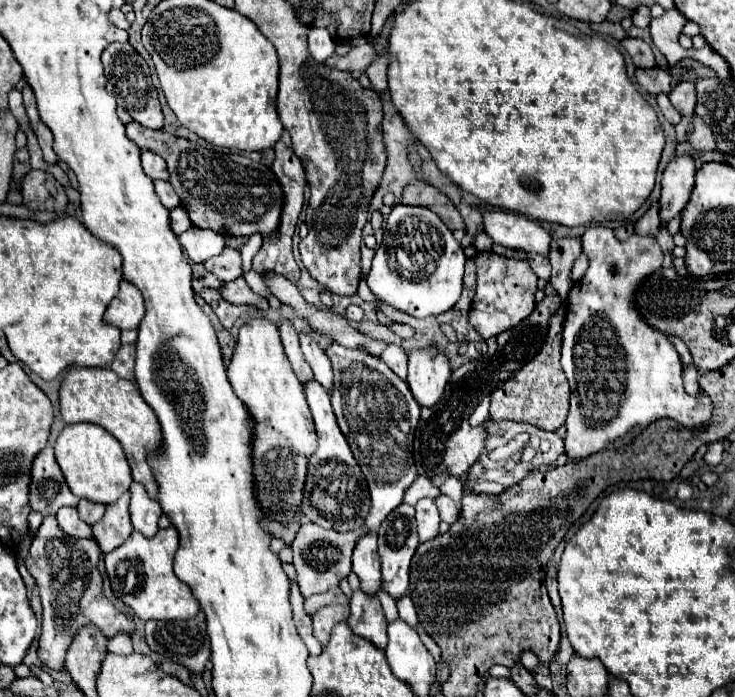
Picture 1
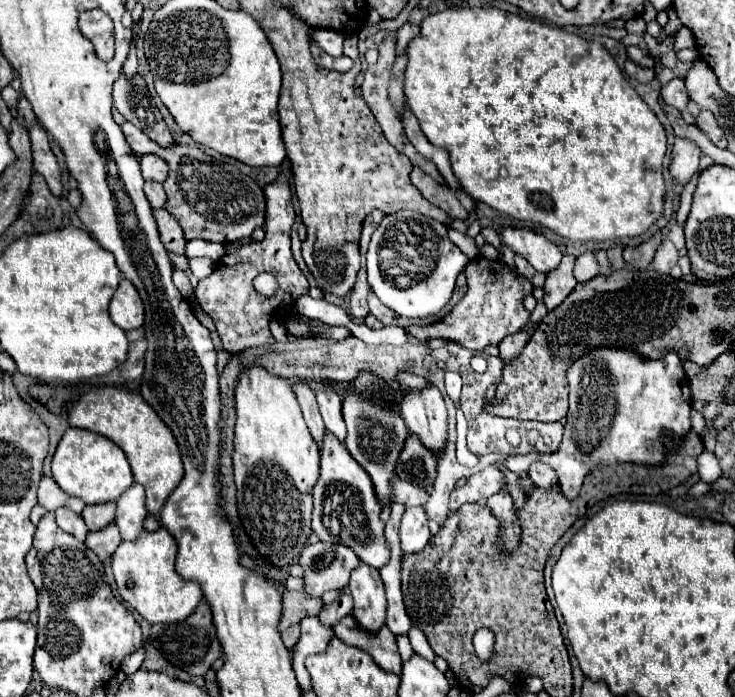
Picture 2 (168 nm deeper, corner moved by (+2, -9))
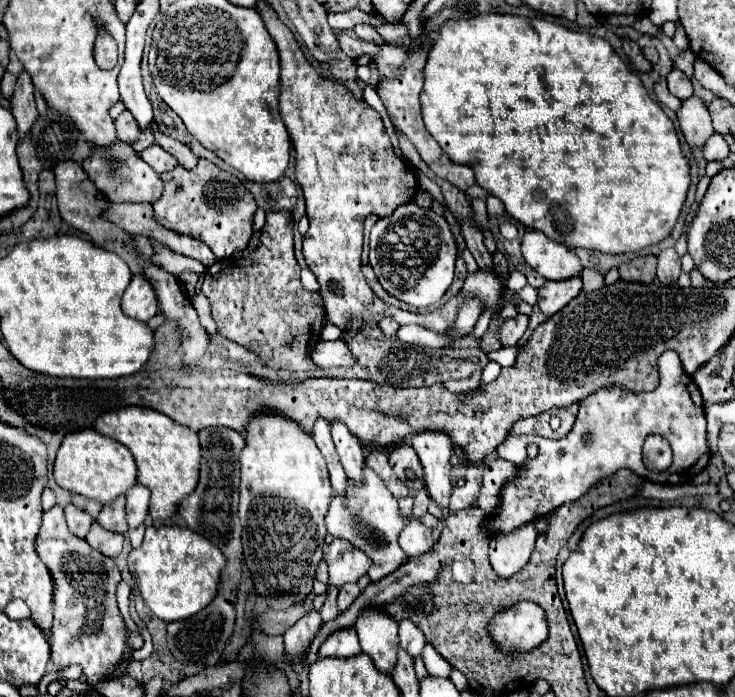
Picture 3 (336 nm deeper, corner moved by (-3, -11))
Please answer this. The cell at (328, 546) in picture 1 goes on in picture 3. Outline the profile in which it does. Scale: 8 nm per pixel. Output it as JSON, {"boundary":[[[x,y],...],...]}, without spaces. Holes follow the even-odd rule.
{"boundary":[[[334,540],[326,554],[324,562],[328,564],[328,586],[342,588],[348,582],[356,582],[364,576],[372,564],[372,560],[346,540]]]}

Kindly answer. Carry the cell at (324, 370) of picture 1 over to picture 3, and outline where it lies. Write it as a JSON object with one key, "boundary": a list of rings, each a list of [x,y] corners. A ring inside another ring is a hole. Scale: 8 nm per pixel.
{"boundary":[[[334,420],[332,424],[332,438],[336,444],[336,450],[340,454],[340,462],[346,470],[346,476],[360,482],[362,480],[362,464],[364,464],[364,448],[358,444],[358,438],[344,428],[342,422]]]}

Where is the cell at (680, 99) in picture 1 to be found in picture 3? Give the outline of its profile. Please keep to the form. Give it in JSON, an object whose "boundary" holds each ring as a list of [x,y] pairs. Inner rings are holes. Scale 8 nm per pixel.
{"boundary":[[[674,68],[670,74],[668,74],[668,88],[670,92],[680,98],[680,100],[688,100],[692,96],[692,82],[686,78],[686,74],[682,74],[678,68]]]}

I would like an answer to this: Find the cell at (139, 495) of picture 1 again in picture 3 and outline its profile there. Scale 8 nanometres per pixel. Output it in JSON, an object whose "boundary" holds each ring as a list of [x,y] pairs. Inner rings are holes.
{"boundary":[[[136,484],[126,492],[126,522],[130,530],[138,528],[146,520],[148,502],[150,502],[150,490],[146,486]]]}

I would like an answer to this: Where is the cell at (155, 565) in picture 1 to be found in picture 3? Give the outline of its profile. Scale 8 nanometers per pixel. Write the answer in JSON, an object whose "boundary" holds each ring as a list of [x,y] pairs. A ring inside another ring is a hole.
{"boundary":[[[150,526],[140,548],[130,550],[134,580],[144,606],[160,620],[184,620],[206,608],[216,596],[218,574],[226,566],[222,552],[202,534],[182,526]]]}

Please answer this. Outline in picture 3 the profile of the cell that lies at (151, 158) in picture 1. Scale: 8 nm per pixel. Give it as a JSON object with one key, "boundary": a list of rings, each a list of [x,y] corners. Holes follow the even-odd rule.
{"boundary":[[[152,144],[150,148],[146,148],[140,156],[142,156],[142,160],[146,160],[158,174],[170,172],[170,170],[174,170],[174,168],[178,166],[178,160],[176,160],[172,154],[168,154],[168,152],[164,152],[162,148],[158,148],[156,144]]]}

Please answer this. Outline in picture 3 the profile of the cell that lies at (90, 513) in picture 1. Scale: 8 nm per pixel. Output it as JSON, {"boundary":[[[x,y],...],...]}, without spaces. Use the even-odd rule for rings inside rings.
{"boundary":[[[118,496],[116,500],[108,502],[102,506],[96,522],[110,530],[110,532],[120,532],[120,534],[126,534],[128,532],[128,524],[126,524],[126,518],[124,518],[124,496]]]}

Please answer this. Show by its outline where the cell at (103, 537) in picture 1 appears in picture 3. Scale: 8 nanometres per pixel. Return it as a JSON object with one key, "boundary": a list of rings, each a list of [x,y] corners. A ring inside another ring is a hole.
{"boundary":[[[96,522],[92,524],[88,536],[86,536],[86,542],[96,548],[98,552],[102,552],[104,556],[110,556],[110,558],[116,558],[120,552],[122,552],[122,542],[124,542],[124,536],[122,534],[116,534],[116,532],[110,532],[110,530],[104,530],[100,528]]]}

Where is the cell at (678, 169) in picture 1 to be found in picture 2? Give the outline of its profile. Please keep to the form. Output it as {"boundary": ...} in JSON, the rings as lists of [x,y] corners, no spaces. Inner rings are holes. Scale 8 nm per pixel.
{"boundary":[[[675,138],[671,164],[669,164],[673,180],[685,186],[691,180],[691,176],[697,172],[699,158],[701,158],[701,148],[693,140]]]}

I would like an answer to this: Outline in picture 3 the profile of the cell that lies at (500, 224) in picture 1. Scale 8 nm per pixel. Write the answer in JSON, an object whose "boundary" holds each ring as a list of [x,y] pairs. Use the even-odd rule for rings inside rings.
{"boundary":[[[528,230],[522,238],[524,260],[546,280],[566,280],[580,276],[582,264],[566,246],[550,240],[544,232]]]}

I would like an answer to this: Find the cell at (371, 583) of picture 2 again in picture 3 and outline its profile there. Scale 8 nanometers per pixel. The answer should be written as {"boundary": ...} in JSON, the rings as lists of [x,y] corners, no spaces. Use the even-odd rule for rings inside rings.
{"boundary":[[[364,608],[354,624],[362,652],[366,652],[378,670],[390,674],[398,652],[398,622],[390,620],[382,608]]]}

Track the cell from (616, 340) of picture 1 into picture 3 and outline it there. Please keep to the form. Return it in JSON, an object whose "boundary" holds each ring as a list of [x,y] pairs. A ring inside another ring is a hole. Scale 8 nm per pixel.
{"boundary":[[[666,350],[660,356],[660,384],[654,392],[634,394],[624,388],[602,388],[580,402],[574,428],[566,438],[508,438],[496,448],[496,454],[504,460],[512,460],[514,464],[524,464],[524,470],[518,480],[504,486],[500,508],[488,524],[490,532],[510,532],[520,524],[544,518],[554,508],[582,498],[598,480],[620,468],[630,468],[650,482],[684,484],[700,474],[710,462],[702,396],[694,380],[684,372],[674,350]],[[688,382],[692,382],[692,394],[688,390]],[[648,434],[661,434],[670,443],[674,462],[668,470],[646,470],[642,464],[640,452]],[[528,442],[538,444],[538,456],[534,460],[526,456]]]}

